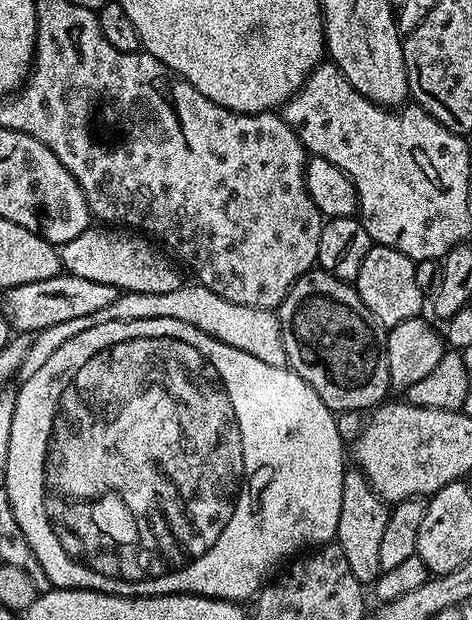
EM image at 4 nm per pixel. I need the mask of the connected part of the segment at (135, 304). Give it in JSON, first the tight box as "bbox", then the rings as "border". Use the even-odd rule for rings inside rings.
{"bbox":[20,281,288,380],"border":[[[193,281],[191,285],[183,285],[171,293],[135,293],[126,291],[118,294],[107,309],[99,309],[99,313],[91,313],[91,317],[75,317],[75,321],[63,321],[63,325],[51,325],[47,329],[36,332],[25,359],[20,368],[20,378],[26,380],[39,373],[50,357],[59,349],[59,345],[71,341],[71,337],[79,337],[83,329],[91,329],[95,325],[103,325],[107,321],[135,321],[136,319],[158,319],[167,317],[175,321],[187,321],[187,325],[195,325],[203,333],[223,341],[223,345],[231,345],[235,349],[243,349],[243,353],[251,353],[251,357],[259,357],[266,365],[284,367],[288,364],[287,349],[283,349],[283,333],[281,323],[276,314],[267,309],[259,309],[251,305],[235,305],[235,301],[227,301],[227,297],[219,297],[219,293],[211,293],[211,289],[202,287]]]}

